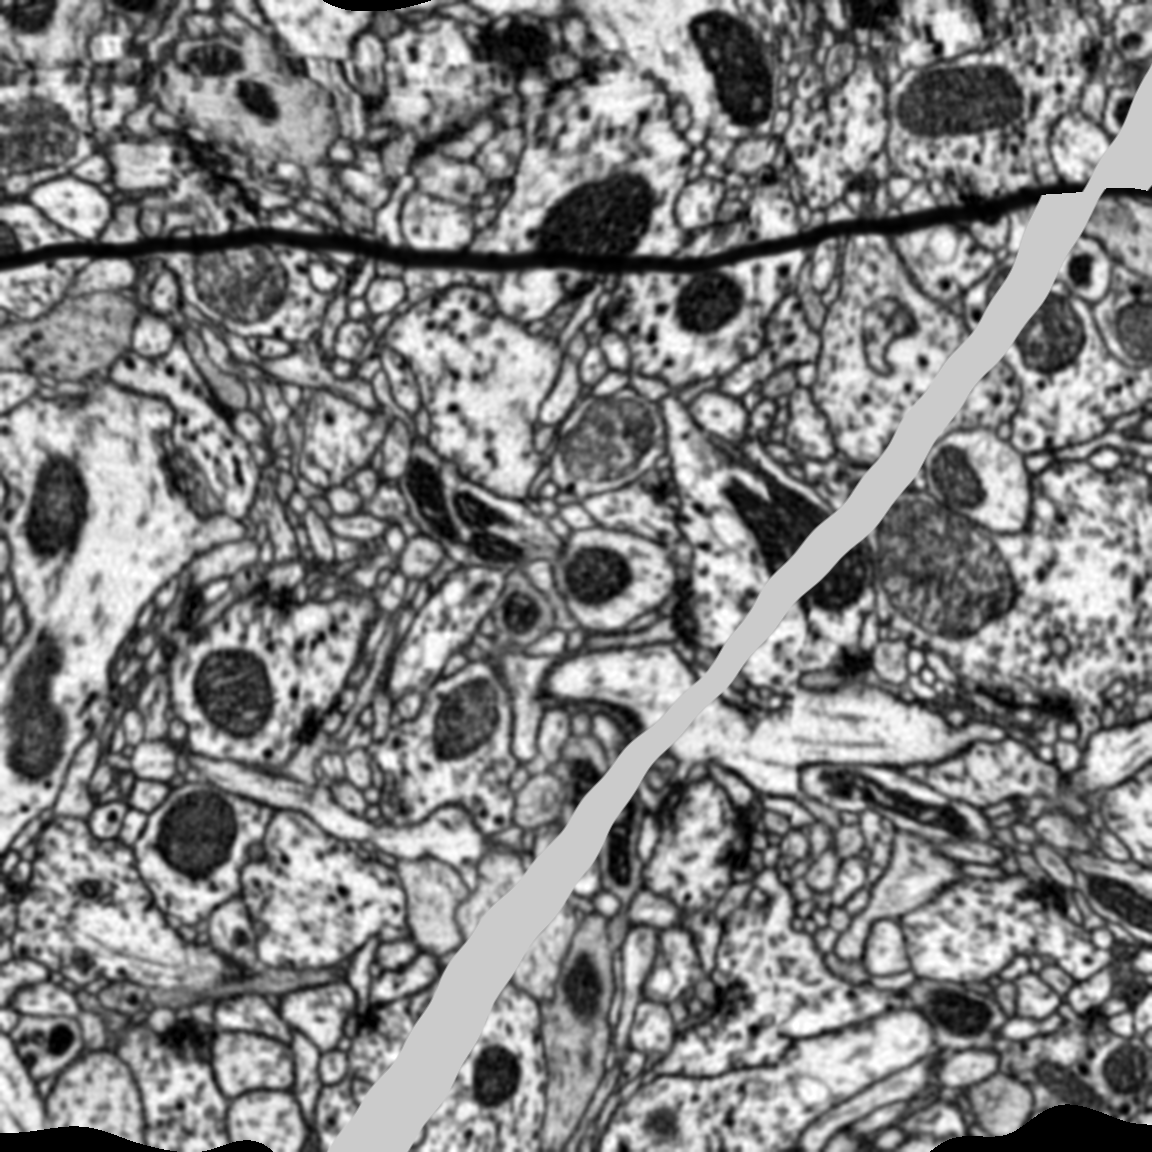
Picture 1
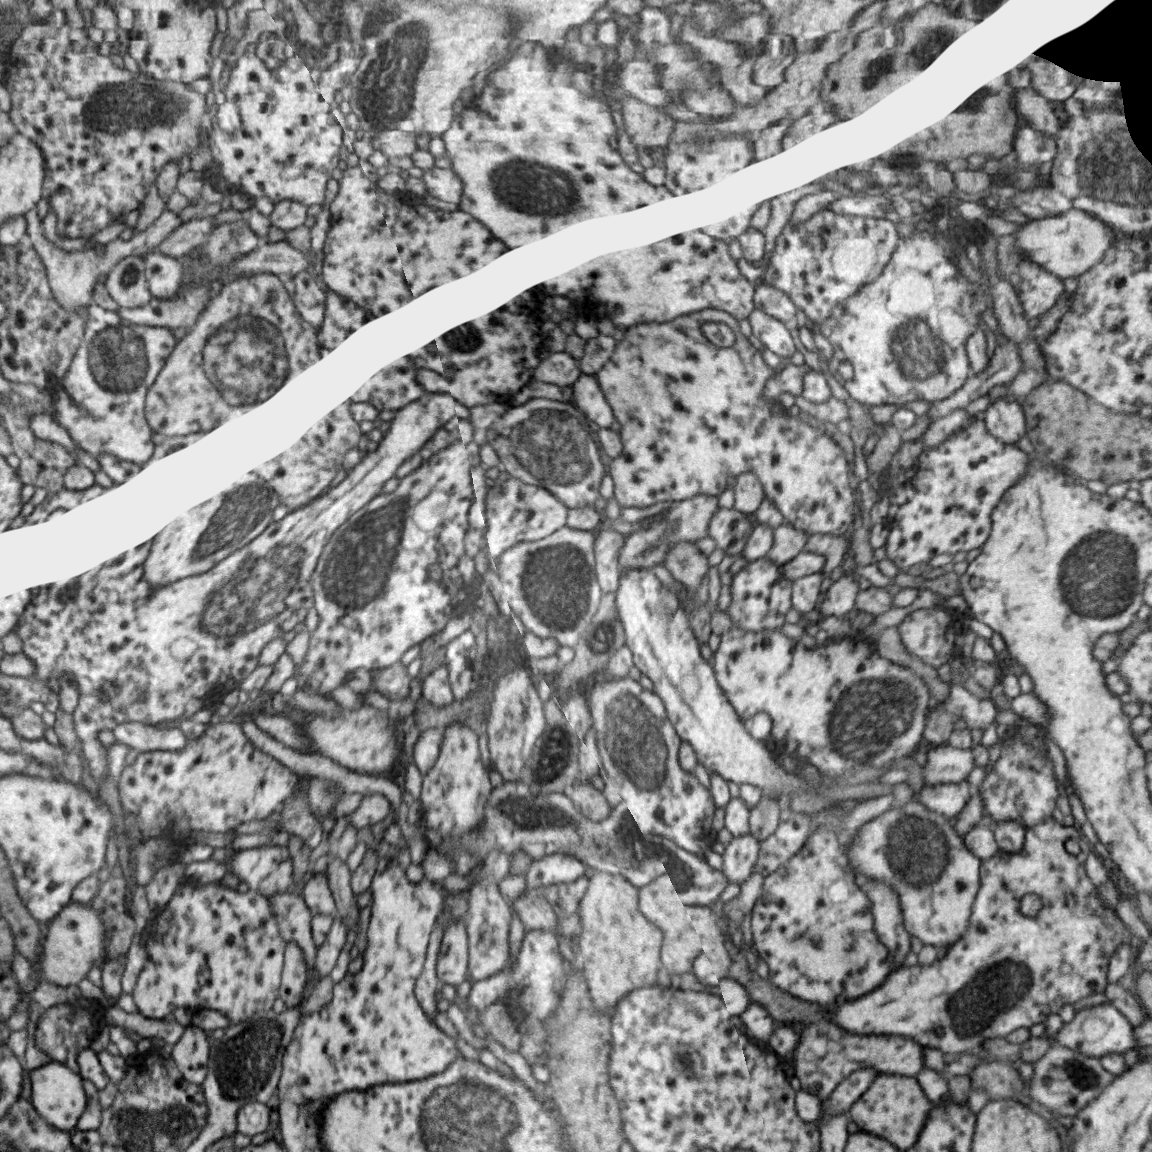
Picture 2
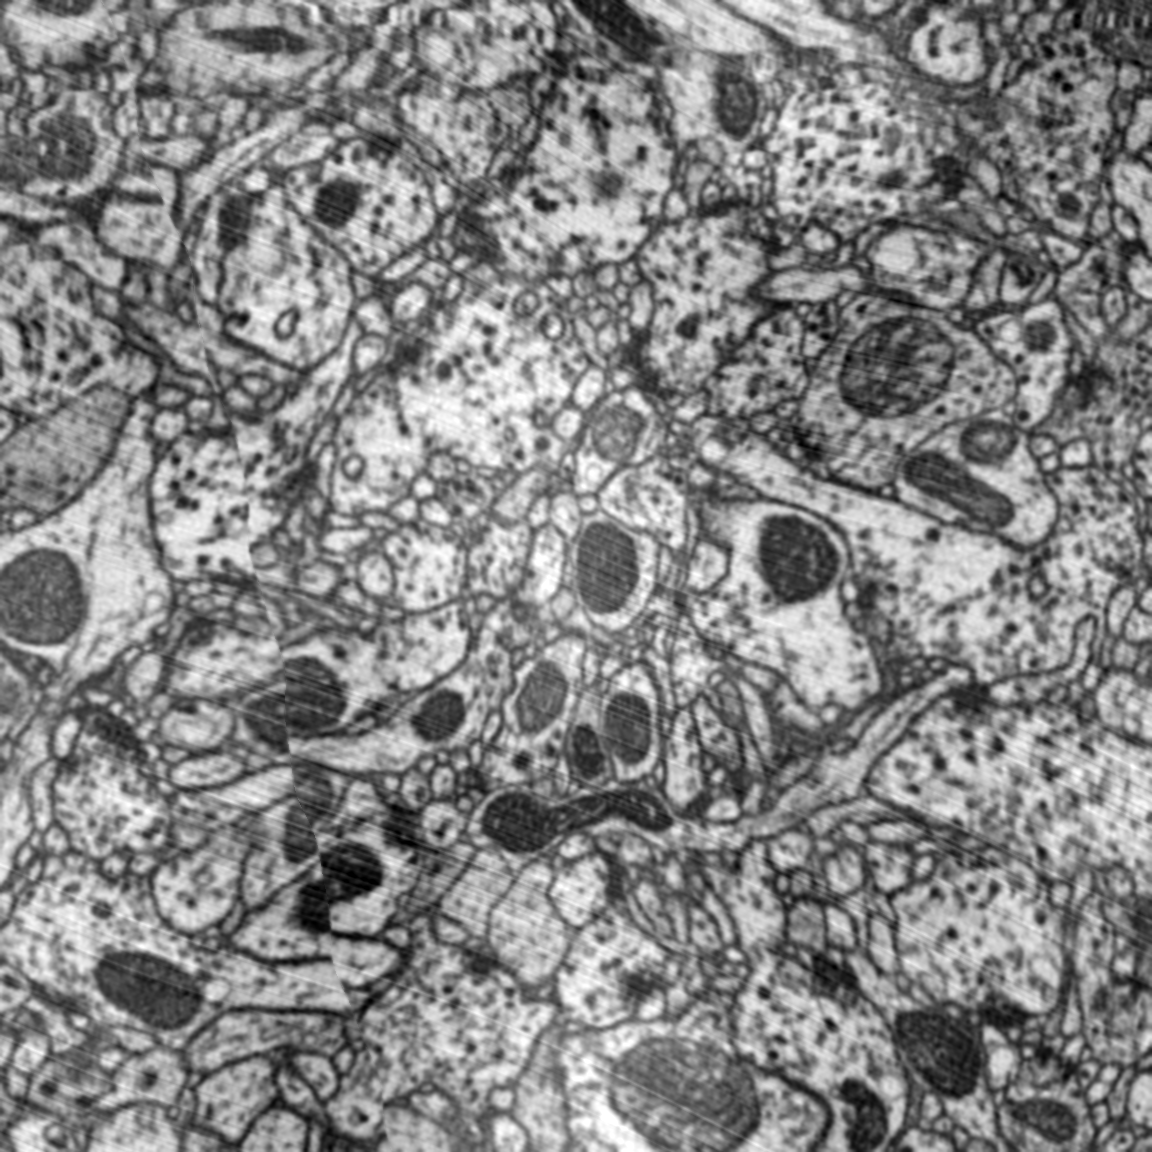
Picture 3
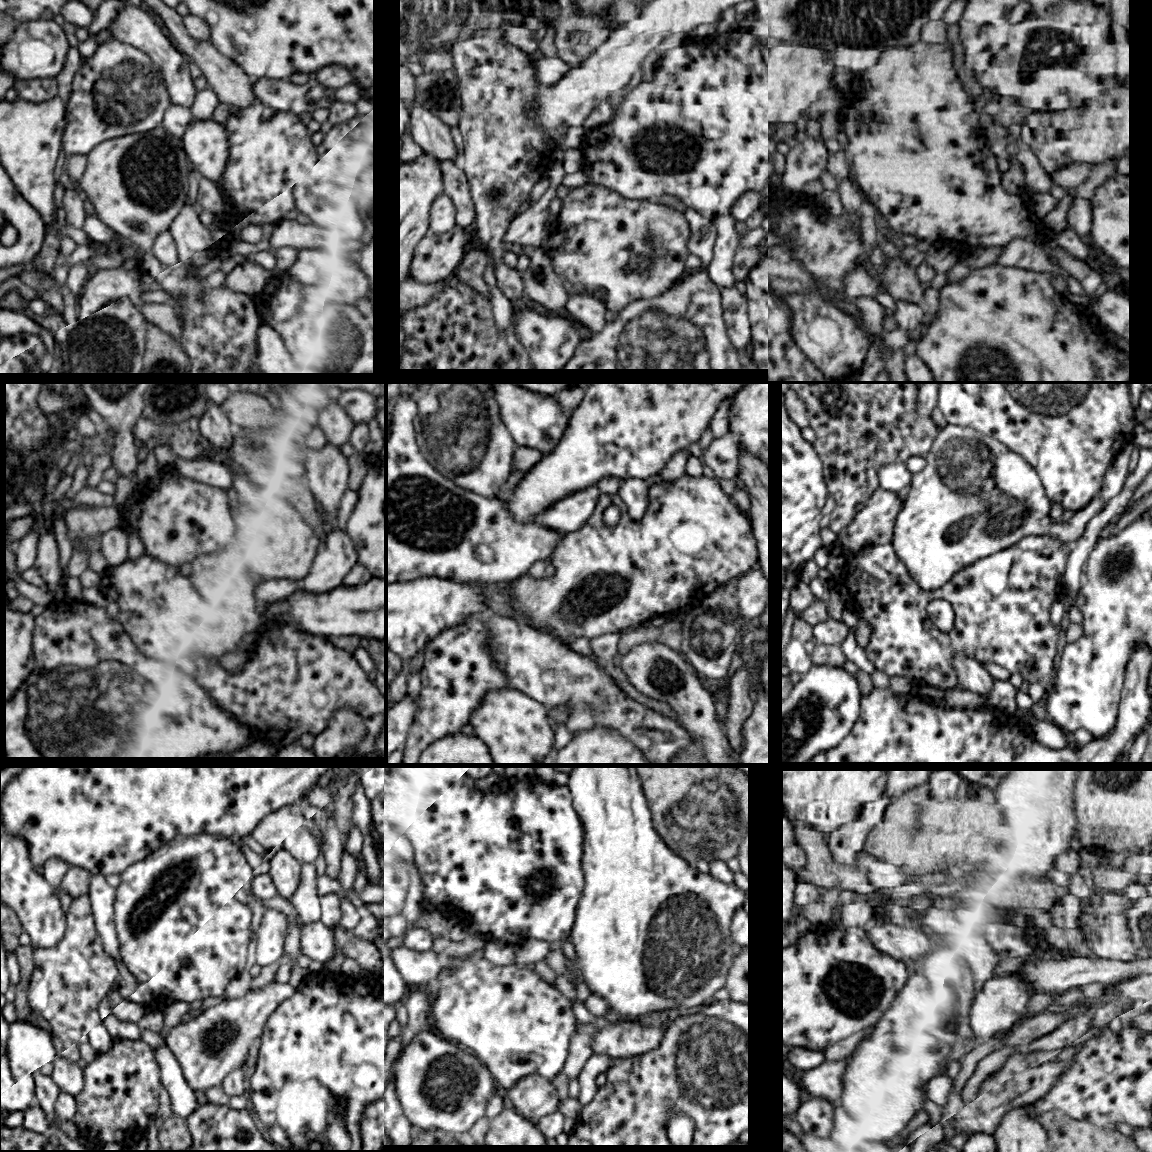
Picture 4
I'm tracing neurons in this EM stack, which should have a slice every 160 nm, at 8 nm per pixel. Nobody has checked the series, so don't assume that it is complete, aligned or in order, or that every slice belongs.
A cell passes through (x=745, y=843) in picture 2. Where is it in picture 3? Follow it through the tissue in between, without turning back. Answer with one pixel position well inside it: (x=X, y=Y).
(x=446, y=826)

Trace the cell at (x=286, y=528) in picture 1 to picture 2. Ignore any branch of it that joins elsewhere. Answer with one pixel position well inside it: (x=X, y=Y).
(x=838, y=598)

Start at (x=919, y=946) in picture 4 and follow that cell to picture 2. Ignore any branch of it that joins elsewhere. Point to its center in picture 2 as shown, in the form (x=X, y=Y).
(x=873, y=207)

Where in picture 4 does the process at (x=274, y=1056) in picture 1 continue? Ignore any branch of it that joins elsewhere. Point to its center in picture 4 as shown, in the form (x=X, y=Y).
(x=516, y=731)

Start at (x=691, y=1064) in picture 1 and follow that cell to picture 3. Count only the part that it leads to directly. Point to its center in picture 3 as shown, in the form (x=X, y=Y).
(x=844, y=1053)

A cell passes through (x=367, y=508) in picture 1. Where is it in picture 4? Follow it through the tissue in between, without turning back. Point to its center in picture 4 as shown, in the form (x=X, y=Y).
(x=281, y=95)

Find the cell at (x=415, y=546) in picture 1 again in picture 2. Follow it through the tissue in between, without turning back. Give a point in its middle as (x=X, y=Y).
(x=684, y=561)

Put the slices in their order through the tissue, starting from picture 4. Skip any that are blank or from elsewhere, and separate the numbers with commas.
4, 3, 2, 1

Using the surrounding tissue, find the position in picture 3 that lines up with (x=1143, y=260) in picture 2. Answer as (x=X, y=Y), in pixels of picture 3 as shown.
(x=35, y=253)

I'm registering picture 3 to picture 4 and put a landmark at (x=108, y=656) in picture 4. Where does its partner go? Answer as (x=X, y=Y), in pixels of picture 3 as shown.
(x=663, y=1034)

